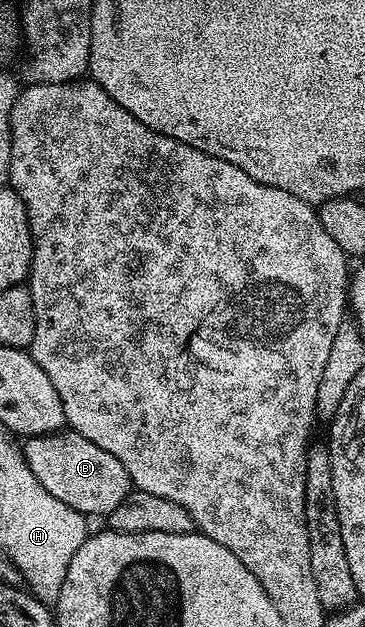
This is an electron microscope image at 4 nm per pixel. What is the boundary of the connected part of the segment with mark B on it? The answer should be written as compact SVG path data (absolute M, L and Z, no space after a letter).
M63 429L53 431L51 435L35 435L27 438L21 449L28 461L28 469L36 473L36 481L40 481L56 501L64 501L64 505L87 517L108 517L132 489L124 465L112 453L105 452L75 431Z

